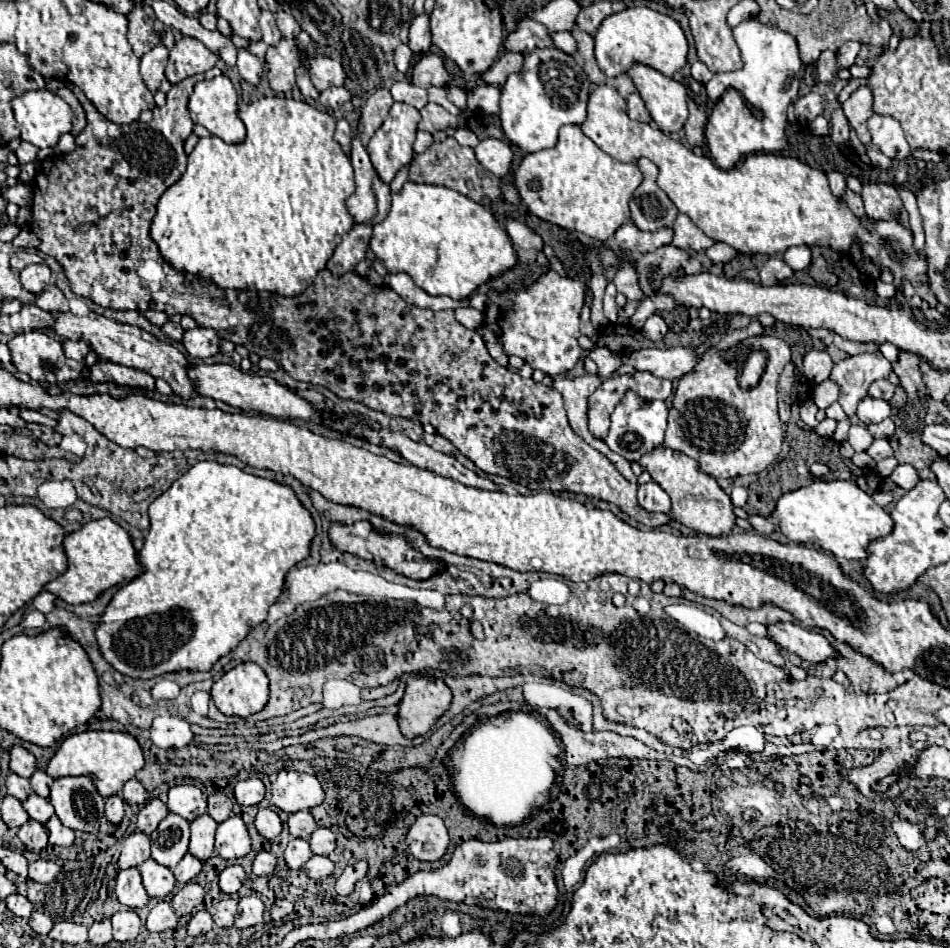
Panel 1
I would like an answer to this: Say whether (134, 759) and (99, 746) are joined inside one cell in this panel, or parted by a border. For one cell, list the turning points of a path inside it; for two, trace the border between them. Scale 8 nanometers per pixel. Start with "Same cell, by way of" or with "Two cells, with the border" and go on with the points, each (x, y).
Same cell, by way of (108, 767)

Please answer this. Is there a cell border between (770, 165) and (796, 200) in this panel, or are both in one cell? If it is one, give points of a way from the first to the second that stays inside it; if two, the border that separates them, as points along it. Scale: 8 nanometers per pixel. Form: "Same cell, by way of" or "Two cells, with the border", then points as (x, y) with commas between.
Same cell, by way of (782, 183)

